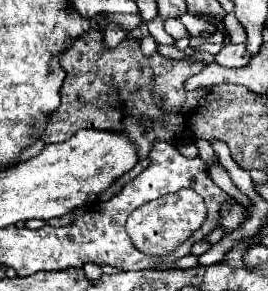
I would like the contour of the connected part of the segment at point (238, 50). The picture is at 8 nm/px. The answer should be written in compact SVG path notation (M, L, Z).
M227 44L219 50L219 54L215 56L215 62L219 66L225 68L239 68L239 66L247 66L249 64L249 54L245 50L245 44Z

